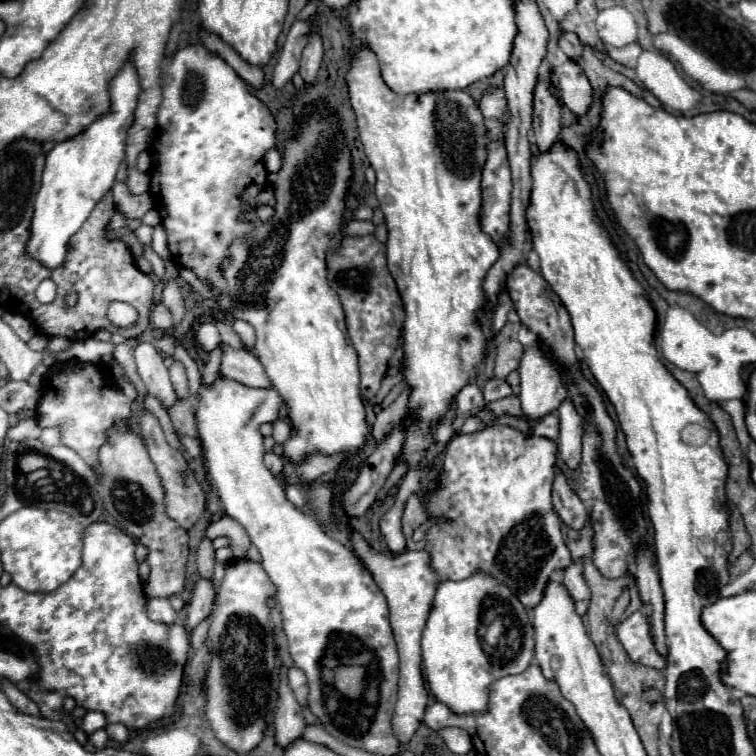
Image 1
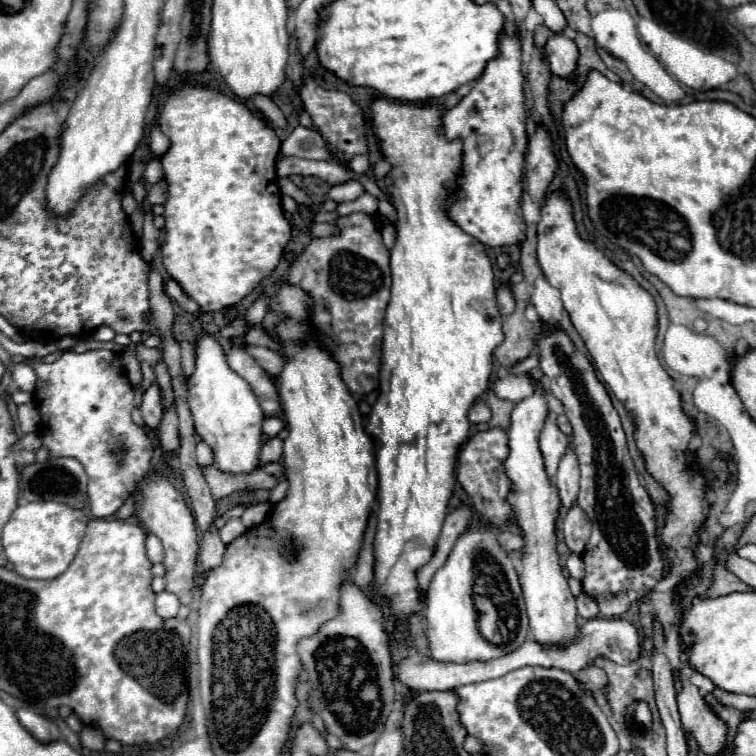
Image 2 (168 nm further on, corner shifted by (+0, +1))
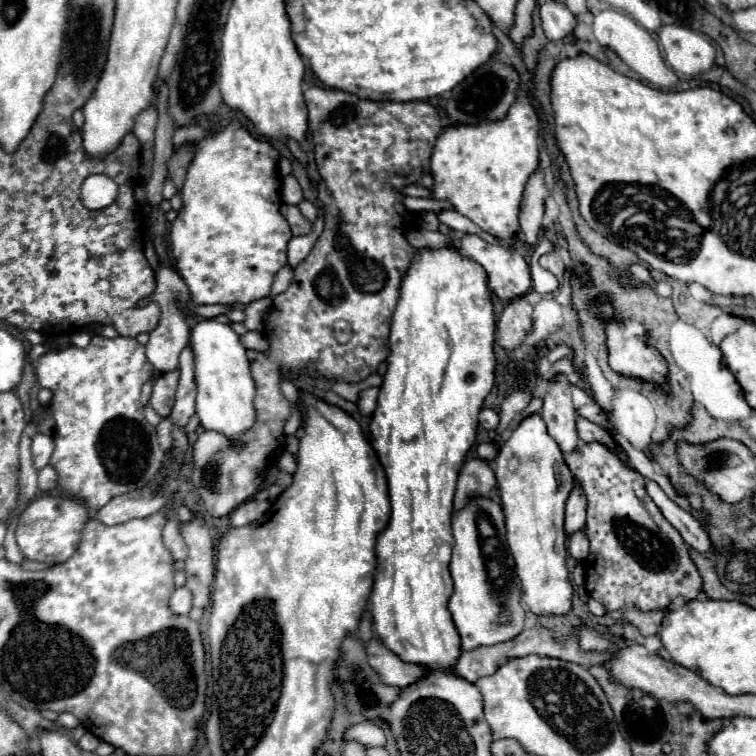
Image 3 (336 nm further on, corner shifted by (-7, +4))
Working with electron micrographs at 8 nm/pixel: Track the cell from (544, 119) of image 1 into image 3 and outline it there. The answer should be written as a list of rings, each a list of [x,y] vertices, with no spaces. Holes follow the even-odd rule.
[[[536,170],[530,178],[524,198],[520,204],[520,228],[522,228],[522,242],[532,248],[538,242],[540,230],[542,230],[542,216],[544,216],[544,200],[548,196],[548,188],[544,184],[542,170]]]

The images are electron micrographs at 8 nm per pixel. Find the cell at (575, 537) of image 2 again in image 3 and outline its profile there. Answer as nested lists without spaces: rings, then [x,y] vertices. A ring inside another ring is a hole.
[[[584,530],[574,532],[574,534],[570,536],[570,540],[568,540],[568,552],[570,552],[570,556],[572,556],[578,564],[582,564],[582,562],[588,558],[588,538],[586,538]]]

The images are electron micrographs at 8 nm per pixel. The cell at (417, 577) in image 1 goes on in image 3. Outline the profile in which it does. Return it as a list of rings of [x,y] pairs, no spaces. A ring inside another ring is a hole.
[[[468,458],[458,476],[454,508],[456,510],[464,508],[470,496],[488,496],[490,488],[494,486],[496,486],[496,478],[488,462],[482,458]]]

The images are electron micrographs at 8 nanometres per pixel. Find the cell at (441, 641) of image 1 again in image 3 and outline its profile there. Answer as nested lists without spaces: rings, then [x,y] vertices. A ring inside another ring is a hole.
[[[472,496],[462,510],[452,514],[452,534],[454,534],[454,548],[452,548],[450,574],[454,580],[454,592],[450,596],[448,610],[452,612],[454,624],[462,638],[462,650],[474,650],[478,646],[492,646],[496,642],[512,640],[524,630],[526,610],[522,606],[520,578],[516,576],[514,558],[506,542],[504,514],[500,502],[488,496]]]

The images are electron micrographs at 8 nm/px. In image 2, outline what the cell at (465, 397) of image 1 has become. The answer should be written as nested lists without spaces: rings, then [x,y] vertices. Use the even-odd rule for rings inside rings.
[[[477,399],[473,403],[473,407],[469,409],[469,421],[471,423],[485,423],[485,421],[489,421],[489,417],[491,417],[489,407],[481,399]]]

